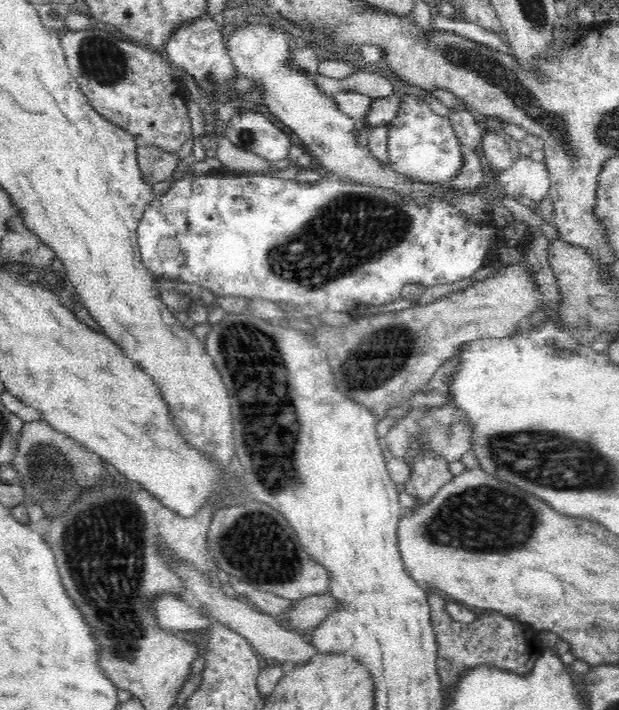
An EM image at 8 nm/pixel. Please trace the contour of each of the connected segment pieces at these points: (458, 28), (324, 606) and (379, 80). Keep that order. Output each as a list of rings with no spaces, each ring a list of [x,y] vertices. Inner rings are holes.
[[[440,15],[436,18],[434,24],[439,30],[460,34],[470,41],[492,47],[503,53],[510,53],[510,48],[504,44],[498,34],[489,32],[486,28],[482,28],[482,26],[478,26],[478,24],[474,24],[473,22],[450,20]]]
[[[328,594],[322,596],[308,596],[304,600],[296,600],[296,606],[292,612],[286,613],[291,618],[291,626],[301,631],[314,631],[330,614],[336,614],[342,603]]]
[[[358,70],[354,74],[336,80],[335,78],[328,78],[322,74],[316,74],[316,81],[318,85],[326,91],[326,93],[336,96],[340,92],[359,92],[365,94],[370,99],[386,98],[394,94],[394,86],[380,74],[374,72],[366,72]]]

